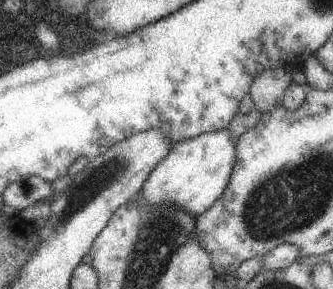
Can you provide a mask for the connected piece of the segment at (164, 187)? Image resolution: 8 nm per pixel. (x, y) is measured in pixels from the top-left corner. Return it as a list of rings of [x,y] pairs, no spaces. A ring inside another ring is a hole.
[[[228,129],[200,133],[195,137],[176,141],[168,156],[148,175],[137,196],[146,207],[172,203],[197,217],[214,204],[225,191],[236,158],[236,142]]]

